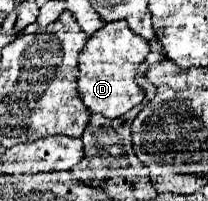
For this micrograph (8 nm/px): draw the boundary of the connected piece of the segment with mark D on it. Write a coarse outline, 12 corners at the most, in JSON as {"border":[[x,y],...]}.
{"border":[[105,23],[79,53],[79,97],[115,119],[139,105],[149,43]]}

